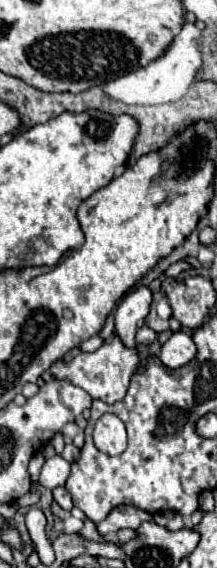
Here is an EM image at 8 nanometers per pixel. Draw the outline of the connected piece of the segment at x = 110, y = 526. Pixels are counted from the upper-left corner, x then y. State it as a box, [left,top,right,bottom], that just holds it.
[97,506,151,536]

